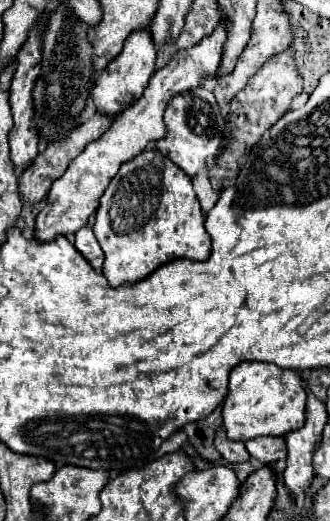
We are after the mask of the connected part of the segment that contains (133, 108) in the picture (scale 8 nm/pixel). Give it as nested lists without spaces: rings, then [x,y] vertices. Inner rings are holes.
[[[222,21],[214,29],[214,33],[210,37],[206,37],[200,45],[174,53],[170,63],[166,63],[160,71],[156,71],[152,75],[142,97],[136,99],[120,115],[116,115],[110,129],[100,139],[92,141],[76,159],[70,161],[64,175],[58,177],[56,183],[52,185],[48,199],[46,199],[46,207],[36,217],[34,237],[38,241],[52,241],[58,235],[74,235],[80,227],[86,225],[88,217],[98,209],[98,199],[102,197],[102,191],[108,187],[110,179],[118,173],[118,169],[126,161],[130,161],[138,153],[142,153],[148,145],[162,139],[162,135],[166,135],[166,125],[162,119],[166,103],[174,95],[194,89],[210,79],[214,79],[216,69],[220,65],[224,43],[226,43],[226,23]]]

